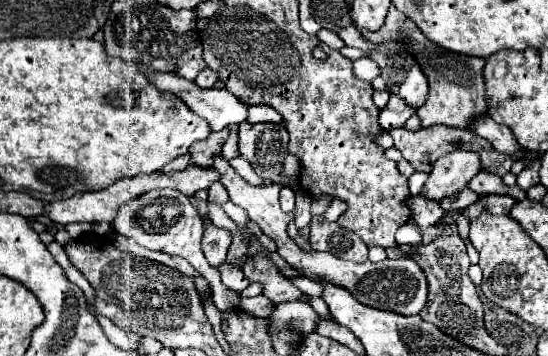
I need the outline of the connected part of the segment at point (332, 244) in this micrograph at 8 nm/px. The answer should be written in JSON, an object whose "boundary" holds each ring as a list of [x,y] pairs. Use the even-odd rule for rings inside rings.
{"boundary":[[[322,196],[322,200],[312,200],[312,220],[310,220],[310,244],[314,250],[330,252],[342,260],[366,262],[368,246],[350,230],[338,226],[336,222],[326,222],[322,214],[330,204],[330,196]]]}

